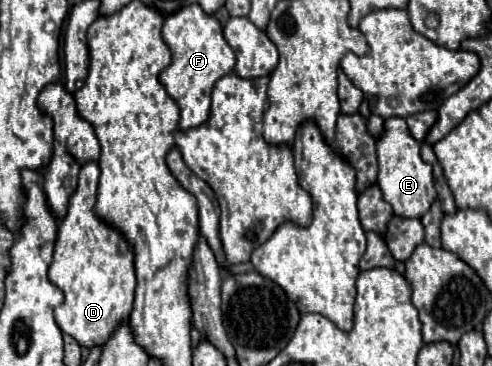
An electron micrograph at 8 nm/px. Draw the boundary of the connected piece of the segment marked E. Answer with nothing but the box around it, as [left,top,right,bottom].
[378,116,436,218]

